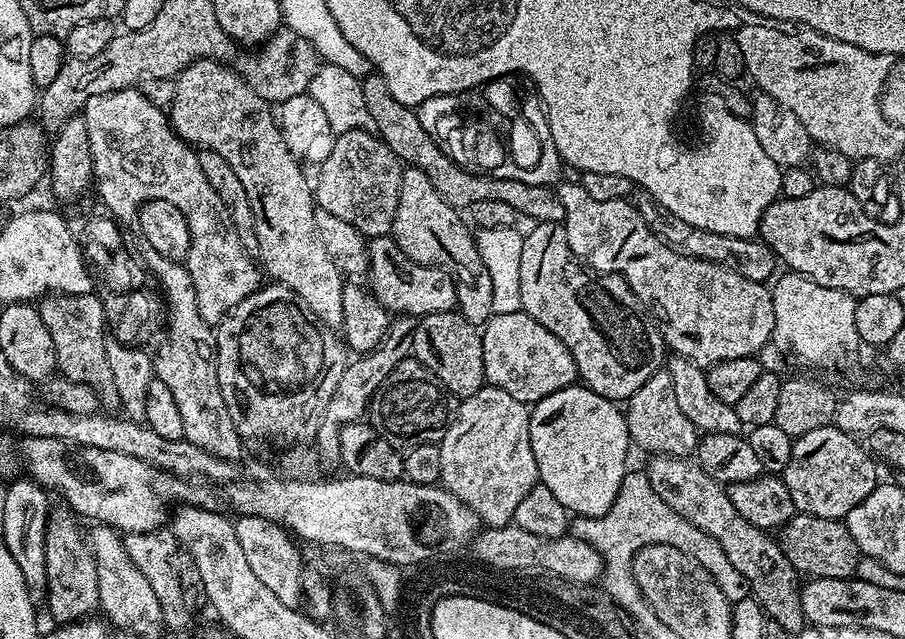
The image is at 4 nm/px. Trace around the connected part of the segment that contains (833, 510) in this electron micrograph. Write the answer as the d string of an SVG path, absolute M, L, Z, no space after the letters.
M832 424L810 434L802 434L792 441L790 462L782 479L790 498L794 498L797 513L831 520L844 520L870 493L878 487L876 468L878 464L851 432L843 432Z

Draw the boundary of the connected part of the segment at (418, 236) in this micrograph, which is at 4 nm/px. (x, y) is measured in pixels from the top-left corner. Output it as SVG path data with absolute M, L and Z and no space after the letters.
M410 167L403 169L401 193L398 194L398 208L394 214L390 235L402 250L402 254L406 254L406 258L410 258L415 264L431 264L447 269L456 287L456 308L471 324L482 326L492 317L494 286L490 283L490 270L486 270L486 262L482 262L482 254L478 254L473 229L466 223L465 217L452 208L450 202L446 202L442 194L438 194L438 190L434 190L434 182L430 182L430 178L422 174L422 170Z

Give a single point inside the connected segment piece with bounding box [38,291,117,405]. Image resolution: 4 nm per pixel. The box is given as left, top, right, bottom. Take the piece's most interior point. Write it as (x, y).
(76, 322)

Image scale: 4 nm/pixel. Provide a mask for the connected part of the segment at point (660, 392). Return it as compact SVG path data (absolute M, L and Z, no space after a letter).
M666 370L654 373L626 402L628 417L628 438L642 451L652 456L678 456L688 458L695 453L698 443L698 430L686 414L682 414L674 395L674 386Z

